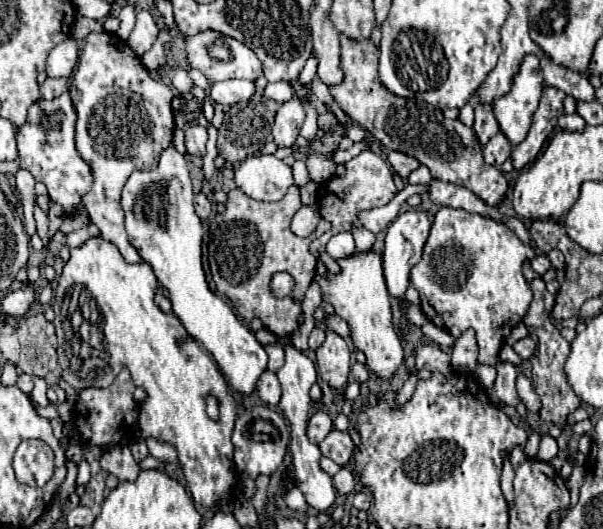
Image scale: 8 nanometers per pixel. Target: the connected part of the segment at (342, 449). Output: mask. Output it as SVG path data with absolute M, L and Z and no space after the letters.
M332 429L328 437L320 443L320 451L324 457L330 457L338 465L348 465L352 451L354 451L354 441L350 433L342 433L338 429Z

